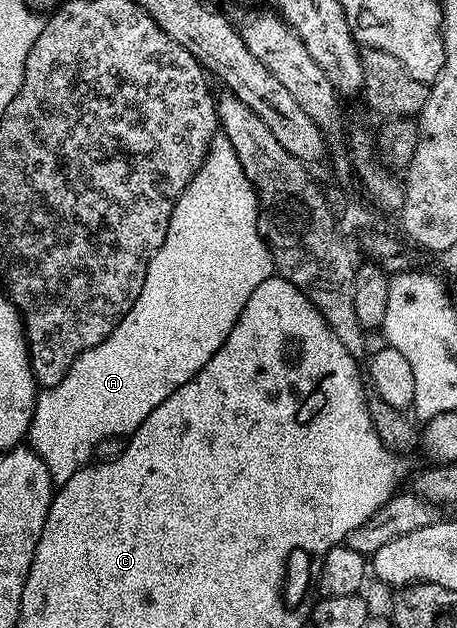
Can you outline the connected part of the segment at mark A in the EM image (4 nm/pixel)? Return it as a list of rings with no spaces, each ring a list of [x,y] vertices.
[[[217,134],[208,147],[208,157],[176,200],[166,238],[146,270],[142,294],[138,294],[132,309],[105,340],[83,352],[72,363],[58,386],[45,388],[36,397],[34,418],[26,440],[38,458],[46,462],[53,485],[65,484],[78,469],[85,467],[102,441],[131,436],[155,408],[174,394],[174,390],[193,380],[222,342],[230,338],[230,330],[234,330],[240,320],[242,306],[250,302],[250,294],[272,275],[272,255],[260,235],[256,189],[250,178],[246,178],[232,143],[223,134]]]

